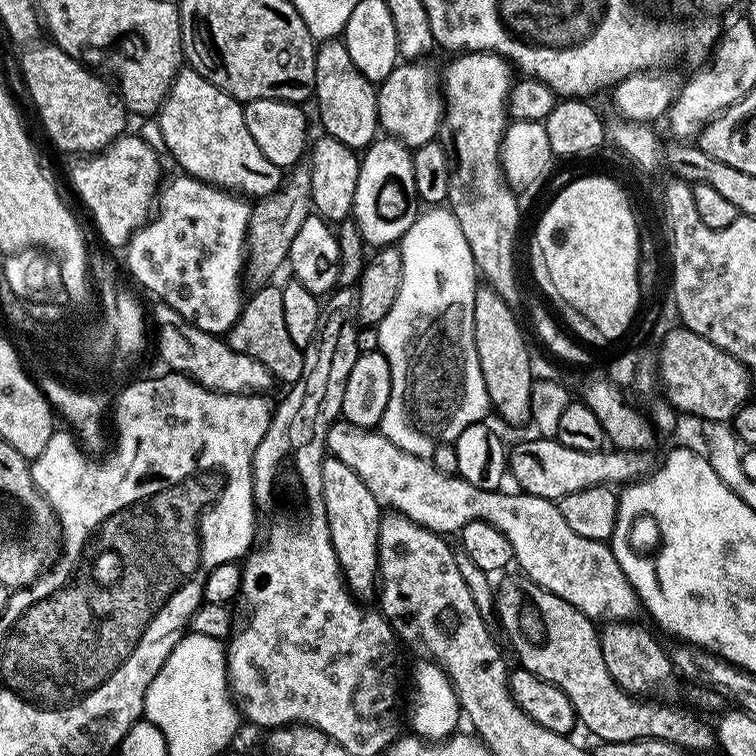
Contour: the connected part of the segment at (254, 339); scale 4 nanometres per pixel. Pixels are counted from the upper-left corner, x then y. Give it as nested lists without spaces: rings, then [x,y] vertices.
[[[265,286],[253,291],[248,296],[249,300],[247,297],[243,301],[234,326],[226,333],[226,341],[238,354],[257,359],[284,386],[291,386],[300,380],[304,369],[304,353],[290,340],[289,331],[286,330],[281,289],[272,287]]]

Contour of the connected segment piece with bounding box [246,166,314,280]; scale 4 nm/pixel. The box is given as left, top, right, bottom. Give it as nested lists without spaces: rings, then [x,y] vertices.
[[[297,166],[281,179],[280,187],[269,196],[259,197],[252,204],[252,213],[248,219],[248,239],[246,241],[246,266],[252,269],[252,280],[260,280],[272,264],[280,269],[285,267],[290,246],[302,222],[313,215],[312,206],[312,170],[308,166]]]

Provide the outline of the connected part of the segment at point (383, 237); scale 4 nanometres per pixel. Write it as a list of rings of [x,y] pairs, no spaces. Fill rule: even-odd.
[[[382,136],[369,144],[360,159],[358,181],[354,190],[352,217],[364,242],[372,248],[399,243],[420,213],[420,199],[415,188],[413,153],[400,140]]]

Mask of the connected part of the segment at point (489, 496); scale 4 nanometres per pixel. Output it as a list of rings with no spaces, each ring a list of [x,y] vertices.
[[[343,418],[334,421],[328,428],[325,449],[358,474],[382,508],[402,513],[423,528],[441,534],[459,533],[461,528],[475,520],[486,522],[506,534],[515,563],[520,563],[519,571],[527,579],[550,590],[550,594],[558,594],[558,598],[582,610],[582,614],[589,616],[593,622],[632,622],[637,619],[636,611],[639,613],[642,605],[622,566],[618,566],[618,558],[614,558],[611,547],[605,541],[582,538],[582,534],[570,530],[566,518],[562,518],[559,503],[529,496],[527,492],[519,490],[491,492],[478,486],[470,486],[470,482],[463,480],[460,475],[448,475],[435,468],[431,459],[410,455],[409,452],[394,446],[382,432],[359,427]]]

